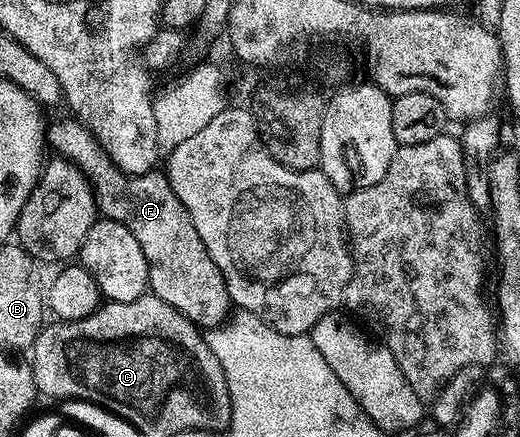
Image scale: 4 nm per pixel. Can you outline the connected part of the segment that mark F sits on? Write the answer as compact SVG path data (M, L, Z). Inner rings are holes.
M66 115L63 121L58 121L55 125L53 122L47 128L46 140L49 148L55 149L53 152L57 156L65 157L89 179L94 189L99 214L105 220L124 223L124 227L128 227L128 231L136 235L136 243L140 243L140 251L144 251L144 259L150 264L148 289L153 296L164 299L164 303L176 307L176 311L183 313L193 325L203 331L215 329L231 316L232 302L224 275L220 267L216 267L212 255L208 255L208 247L204 247L204 239L200 239L200 231L196 231L196 223L192 223L192 215L188 215L184 203L176 199L176 191L172 191L172 183L167 179L165 172L125 173L112 161L108 151L92 135L90 128L70 115Z

